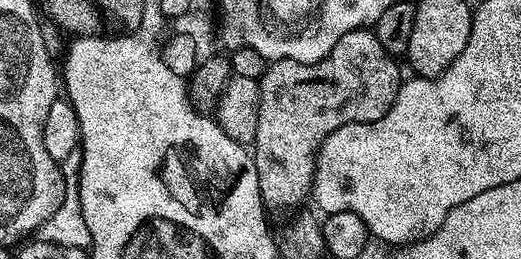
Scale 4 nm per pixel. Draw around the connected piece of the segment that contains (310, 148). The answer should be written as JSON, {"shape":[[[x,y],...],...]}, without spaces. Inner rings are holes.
{"shape":[[[371,28],[355,29],[346,35],[342,35],[342,39],[338,39],[338,43],[334,43],[334,47],[328,52],[326,57],[314,63],[298,63],[294,59],[286,59],[285,61],[273,61],[264,70],[263,76],[259,79],[260,98],[257,101],[257,133],[254,142],[254,160],[256,170],[258,171],[258,187],[260,194],[264,200],[265,206],[272,205],[296,205],[303,197],[307,198],[312,192],[312,176],[316,170],[316,152],[319,151],[320,145],[331,133],[338,131],[338,127],[343,125],[353,125],[354,123],[370,123],[382,119],[382,115],[386,115],[386,111],[390,111],[390,107],[394,103],[394,99],[398,95],[402,84],[402,76],[400,77],[400,69],[397,58],[392,57],[386,51],[386,47],[382,47],[382,43],[378,43],[375,32]]]}

